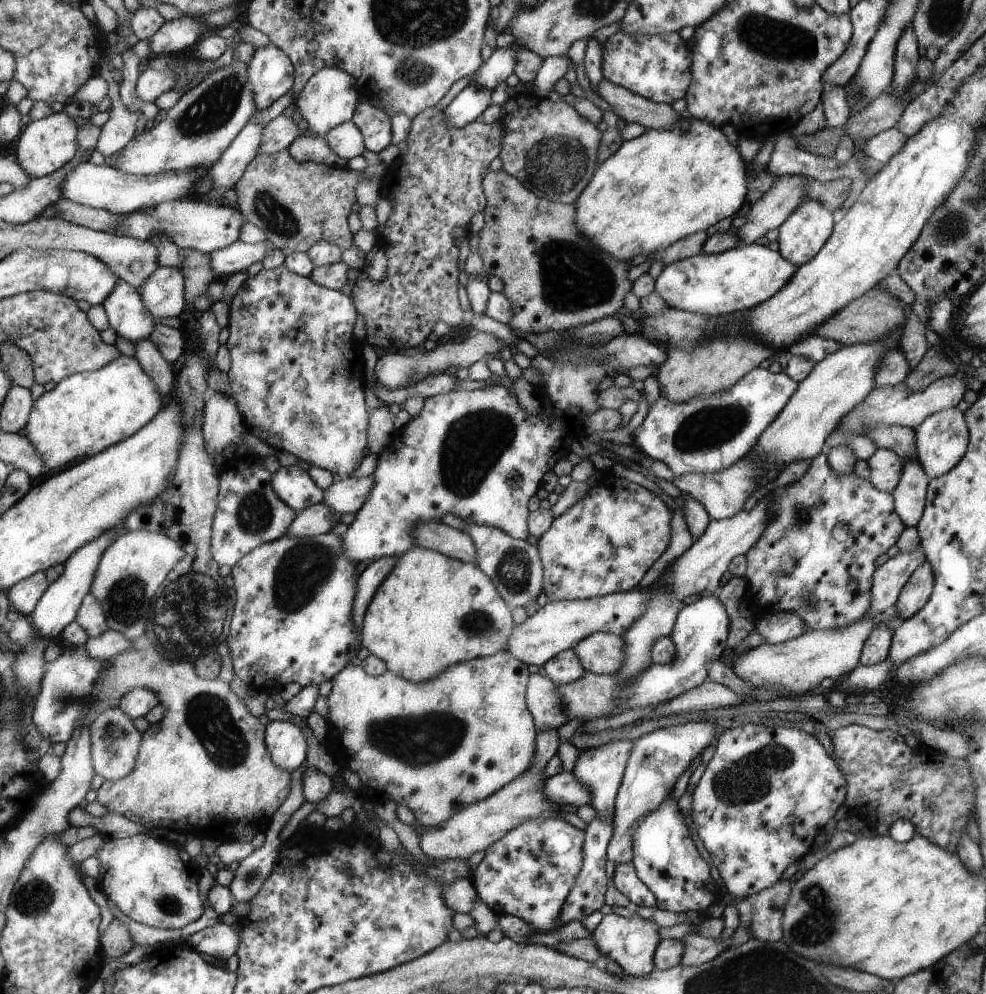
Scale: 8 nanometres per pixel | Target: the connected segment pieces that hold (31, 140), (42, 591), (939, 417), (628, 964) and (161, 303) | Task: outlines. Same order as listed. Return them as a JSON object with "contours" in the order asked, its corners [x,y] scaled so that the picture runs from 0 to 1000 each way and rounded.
{"contours":[[[[66,112],[29,125],[15,146],[21,166],[34,180],[57,174],[79,155],[82,149],[82,127]]],[[[47,574],[25,581],[8,596],[11,612],[17,614],[22,621],[32,622],[32,618],[53,589],[54,586]]],[[[970,409],[954,412],[939,420],[939,423],[934,425],[927,435],[929,435],[930,463],[943,483],[962,476],[982,455],[983,429],[979,416]]],[[[645,918],[641,924],[619,919],[611,923],[604,935],[599,938],[599,943],[610,958],[610,968],[619,965],[630,972],[635,982],[652,983],[663,975],[662,962],[670,948],[667,934],[659,924],[652,925]]],[[[162,267],[139,290],[156,322],[183,319],[188,312],[188,284],[183,270]]]]}

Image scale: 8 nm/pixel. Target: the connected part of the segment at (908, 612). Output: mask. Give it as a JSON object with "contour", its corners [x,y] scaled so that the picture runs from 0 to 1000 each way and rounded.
{"contour":[[[939,564],[925,576],[909,605],[908,612],[915,625],[926,621],[942,605],[947,589],[946,569]]]}

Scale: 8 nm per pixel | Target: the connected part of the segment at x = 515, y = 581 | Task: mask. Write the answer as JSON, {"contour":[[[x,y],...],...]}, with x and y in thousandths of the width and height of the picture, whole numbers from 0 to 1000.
{"contour":[[[474,527],[469,533],[477,539],[482,549],[484,569],[489,569],[501,586],[505,586],[505,594],[509,594],[509,602],[517,606],[517,610],[531,611],[539,604],[544,604],[551,595],[551,567],[545,548],[531,542],[522,542],[510,533],[497,528]]]}

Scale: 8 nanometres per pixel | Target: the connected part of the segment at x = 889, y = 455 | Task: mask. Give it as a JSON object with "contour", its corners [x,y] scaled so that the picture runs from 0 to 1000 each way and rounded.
{"contour":[[[889,451],[879,466],[882,473],[881,482],[891,494],[904,496],[913,487],[918,465],[910,455]]]}

